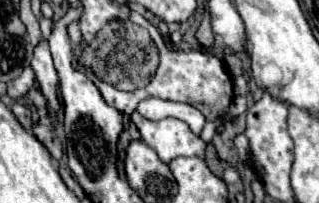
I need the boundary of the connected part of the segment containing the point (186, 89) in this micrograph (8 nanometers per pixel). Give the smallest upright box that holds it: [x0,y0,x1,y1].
[91,21,233,122]

